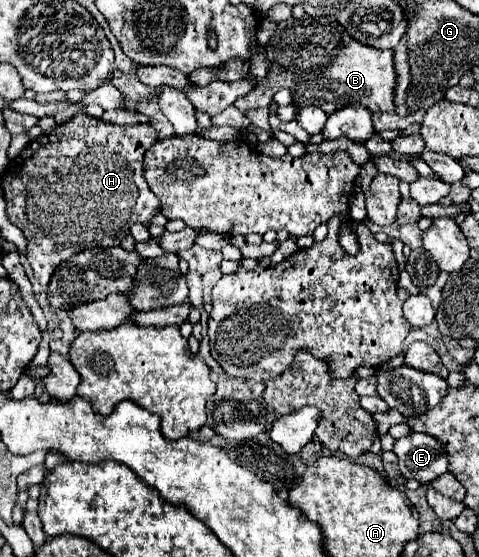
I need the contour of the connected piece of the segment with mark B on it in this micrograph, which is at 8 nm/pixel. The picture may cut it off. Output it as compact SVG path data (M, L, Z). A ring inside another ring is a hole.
M310 16L310 34L274 34L266 46L272 72L262 80L250 96L242 96L234 106L242 112L266 108L270 96L280 88L288 88L298 106L318 106L326 114L350 104L362 104L370 112L396 112L396 68L394 50L376 50L358 44L334 16Z

